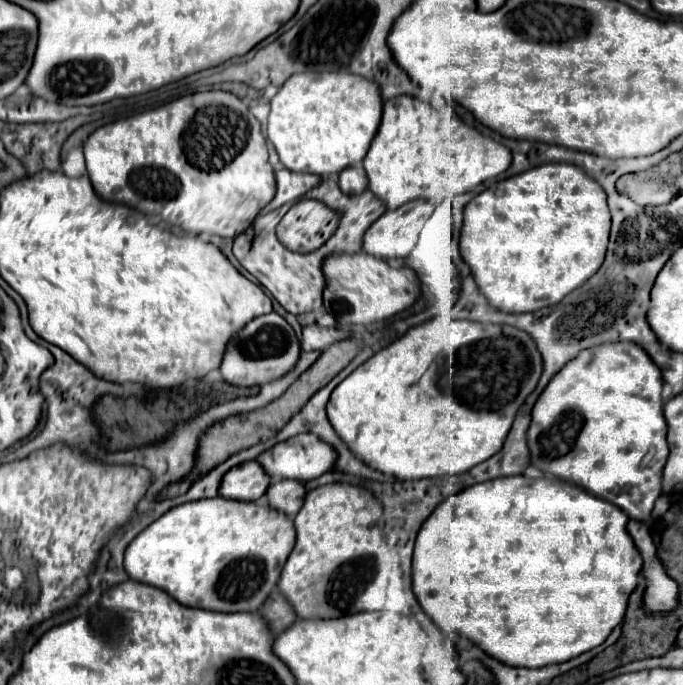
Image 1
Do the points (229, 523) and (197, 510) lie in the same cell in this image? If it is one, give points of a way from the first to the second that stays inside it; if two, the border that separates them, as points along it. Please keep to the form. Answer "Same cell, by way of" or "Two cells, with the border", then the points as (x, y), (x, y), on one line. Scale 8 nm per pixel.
Same cell, by way of (225, 524)

